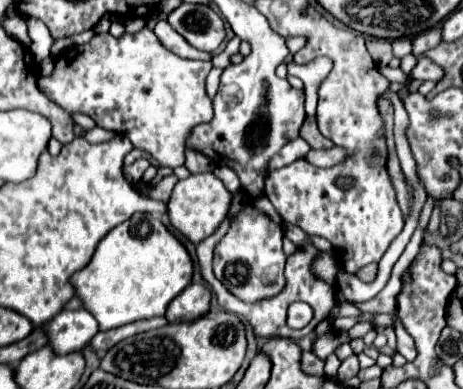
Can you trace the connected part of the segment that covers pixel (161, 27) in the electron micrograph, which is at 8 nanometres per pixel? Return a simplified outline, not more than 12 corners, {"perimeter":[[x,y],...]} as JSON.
{"perimeter":[[166,20],[154,34],[180,58],[210,60],[208,52],[190,46]]}

